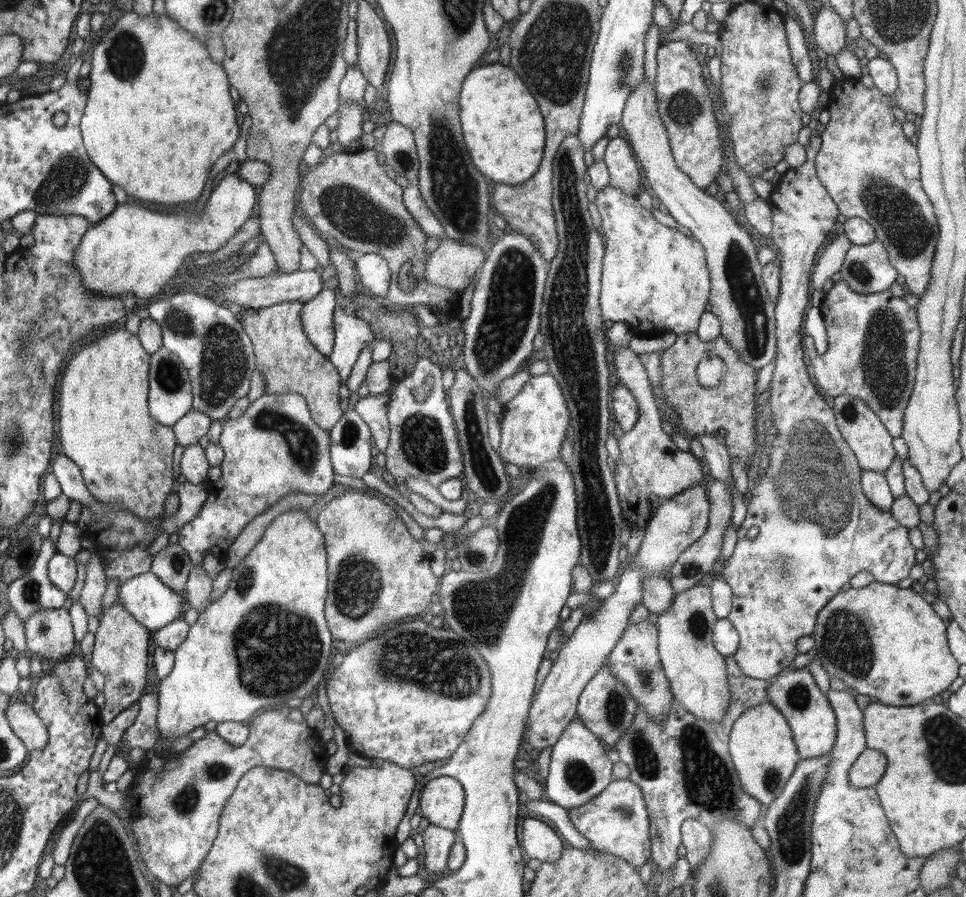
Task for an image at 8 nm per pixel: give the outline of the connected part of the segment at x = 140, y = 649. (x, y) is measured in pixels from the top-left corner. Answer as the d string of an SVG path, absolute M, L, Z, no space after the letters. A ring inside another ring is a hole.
M120 594L112 607L104 609L99 617L100 626L95 633L92 650L93 668L105 676L103 695L105 705L99 710L99 719L103 725L110 724L120 712L126 710L146 692L146 671L148 664L148 646L152 642L152 632L142 626L124 607Z

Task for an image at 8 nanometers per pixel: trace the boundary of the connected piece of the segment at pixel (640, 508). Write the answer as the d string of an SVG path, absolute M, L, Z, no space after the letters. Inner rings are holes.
M629 346L616 349L614 353L616 376L636 399L638 420L634 428L625 431L618 438L620 455L615 462L613 475L617 493L620 499L620 508L623 521L631 531L645 530L650 523L652 510L649 496L656 494L661 500L671 499L675 494L694 485L700 485L704 471L702 462L690 451L682 451L676 447L671 435L662 431L660 411L655 403L651 384L643 365L643 358L637 355Z

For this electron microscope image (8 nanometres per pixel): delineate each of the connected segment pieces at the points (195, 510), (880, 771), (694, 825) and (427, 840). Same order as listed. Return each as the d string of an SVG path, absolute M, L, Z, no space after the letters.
M188 481L179 486L179 507L171 515L164 515L162 522L162 533L178 533L184 524L194 520L200 512L202 505L209 498L204 483L190 484Z
M866 747L850 767L850 784L856 788L874 787L882 778L886 767L886 755L879 750Z
M686 819L681 826L681 837L692 874L710 854L713 834L710 827L699 820Z
M430 824L426 829L419 830L423 836L424 846L422 850L425 852L425 868L432 874L440 874L446 868L452 845L459 836L456 830L448 830Z

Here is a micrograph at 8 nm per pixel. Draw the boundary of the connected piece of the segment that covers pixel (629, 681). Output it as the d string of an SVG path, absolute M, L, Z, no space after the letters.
M648 620L640 623L629 621L607 660L609 670L627 688L634 702L649 714L651 720L663 720L670 710L673 694L659 658L657 626Z

